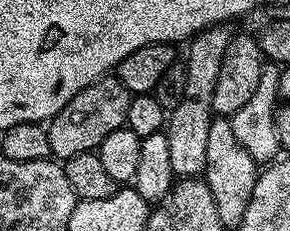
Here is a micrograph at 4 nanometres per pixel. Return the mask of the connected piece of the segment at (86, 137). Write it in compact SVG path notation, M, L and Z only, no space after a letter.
M114 75L102 77L90 87L78 91L58 115L47 122L46 128L50 135L50 151L52 157L65 162L74 155L82 155L99 150L102 139L110 135L110 131L125 128L126 111L130 107L133 94Z

